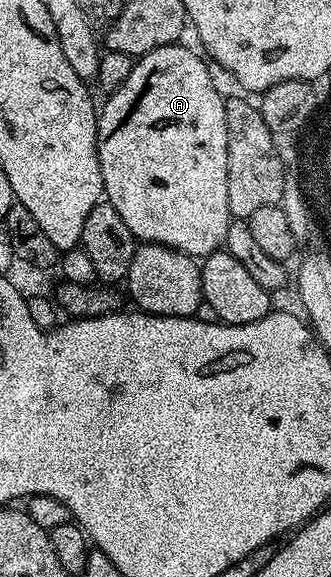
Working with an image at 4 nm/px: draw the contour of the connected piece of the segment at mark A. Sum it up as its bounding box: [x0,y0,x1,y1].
[96,44,232,260]

